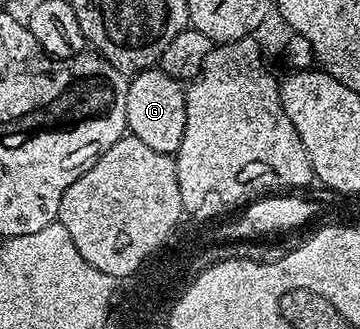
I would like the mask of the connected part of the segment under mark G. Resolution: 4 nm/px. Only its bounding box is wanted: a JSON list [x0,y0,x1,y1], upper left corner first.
[126,66,186,156]

